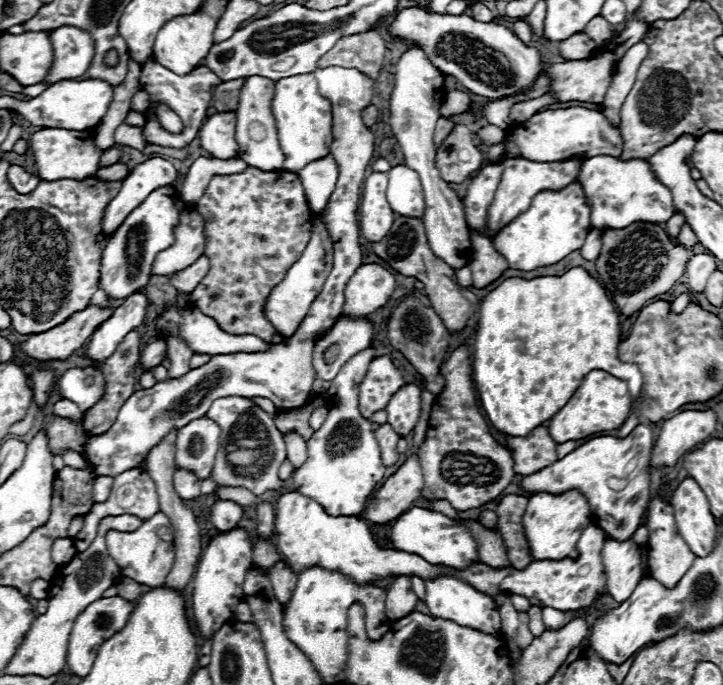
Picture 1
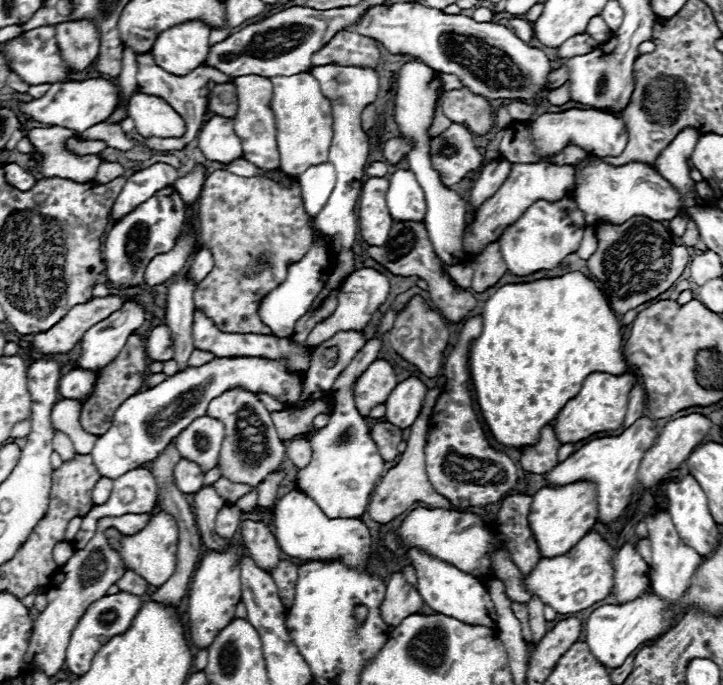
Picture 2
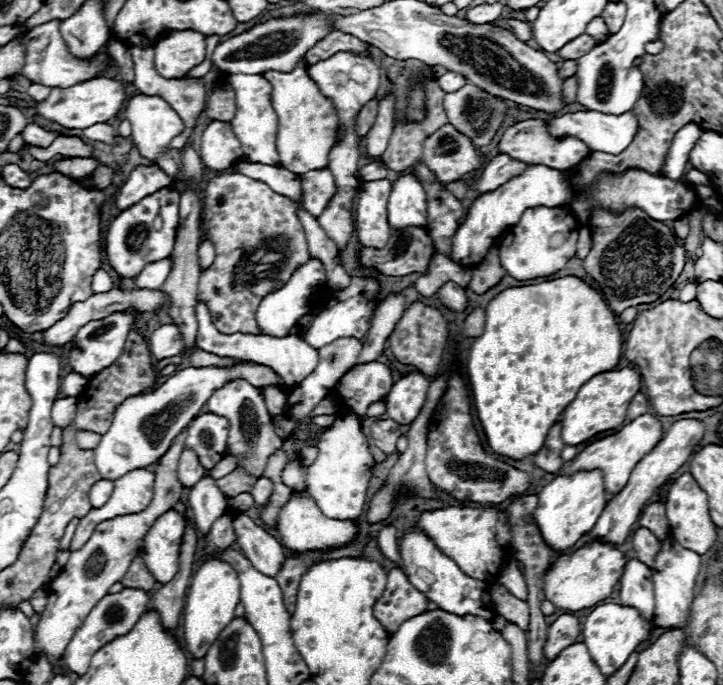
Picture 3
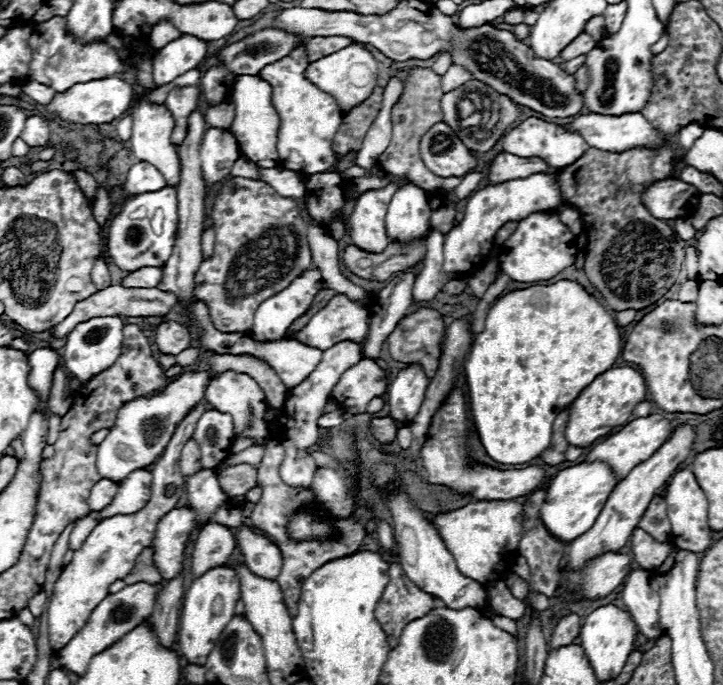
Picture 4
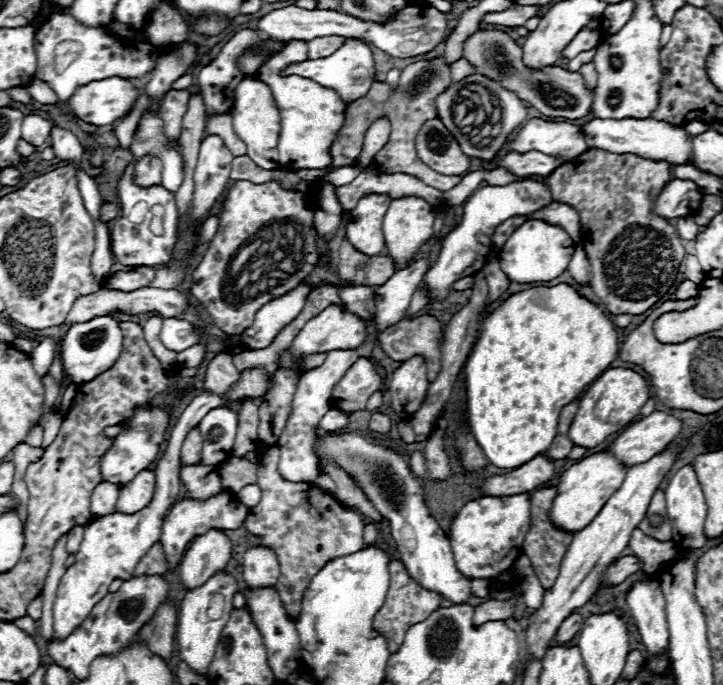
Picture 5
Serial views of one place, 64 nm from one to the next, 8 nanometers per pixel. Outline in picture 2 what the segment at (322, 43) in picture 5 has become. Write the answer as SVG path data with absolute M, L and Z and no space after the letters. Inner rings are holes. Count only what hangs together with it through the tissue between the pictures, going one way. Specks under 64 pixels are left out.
M338 32L322 52L316 52L312 56L314 66L324 64L356 64L356 66L368 66L378 68L380 62L380 44L370 38L356 32Z

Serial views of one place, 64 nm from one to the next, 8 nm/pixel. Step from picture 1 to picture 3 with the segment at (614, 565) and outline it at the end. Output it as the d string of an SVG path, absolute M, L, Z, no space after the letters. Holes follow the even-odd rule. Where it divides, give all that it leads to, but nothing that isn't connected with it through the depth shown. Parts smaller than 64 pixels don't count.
M626 556L626 564L618 582L620 602L638 608L646 618L654 612L654 586L650 580L650 568L638 558Z

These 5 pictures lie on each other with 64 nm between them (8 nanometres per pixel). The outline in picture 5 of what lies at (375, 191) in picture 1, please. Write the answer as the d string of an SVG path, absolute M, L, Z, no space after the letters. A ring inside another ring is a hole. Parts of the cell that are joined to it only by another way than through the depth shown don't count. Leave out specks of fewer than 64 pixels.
M368 194L360 198L354 210L350 210L346 236L348 242L362 254L380 256L386 250L382 220L388 210L388 204L390 204L388 194Z

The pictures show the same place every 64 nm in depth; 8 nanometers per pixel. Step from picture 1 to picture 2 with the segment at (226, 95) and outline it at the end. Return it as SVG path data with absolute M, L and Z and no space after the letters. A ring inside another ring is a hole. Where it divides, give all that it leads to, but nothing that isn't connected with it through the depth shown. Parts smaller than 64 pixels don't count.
M226 82L226 84L216 84L210 92L210 104L208 110L218 116L234 116L238 108L238 96L236 96L236 84Z

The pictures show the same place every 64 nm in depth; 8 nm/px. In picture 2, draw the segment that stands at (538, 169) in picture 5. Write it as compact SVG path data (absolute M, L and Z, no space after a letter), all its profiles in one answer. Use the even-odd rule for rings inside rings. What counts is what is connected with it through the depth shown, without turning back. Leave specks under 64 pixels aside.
M496 158L480 170L478 180L470 188L470 208L472 208L472 212L476 212L478 206L484 200L494 196L494 192L504 184L508 174L510 174L510 162L506 158Z

